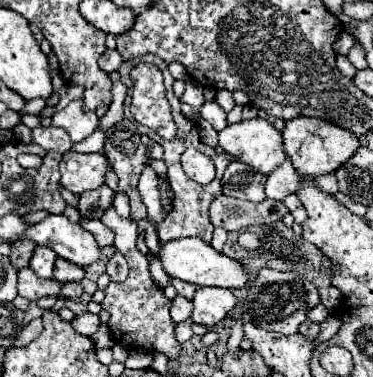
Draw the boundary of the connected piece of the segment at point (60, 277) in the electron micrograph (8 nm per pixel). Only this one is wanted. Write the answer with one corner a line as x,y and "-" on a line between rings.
57,258
55,262
55,270
53,270
53,278
57,282
79,282
85,276
85,270
65,258

